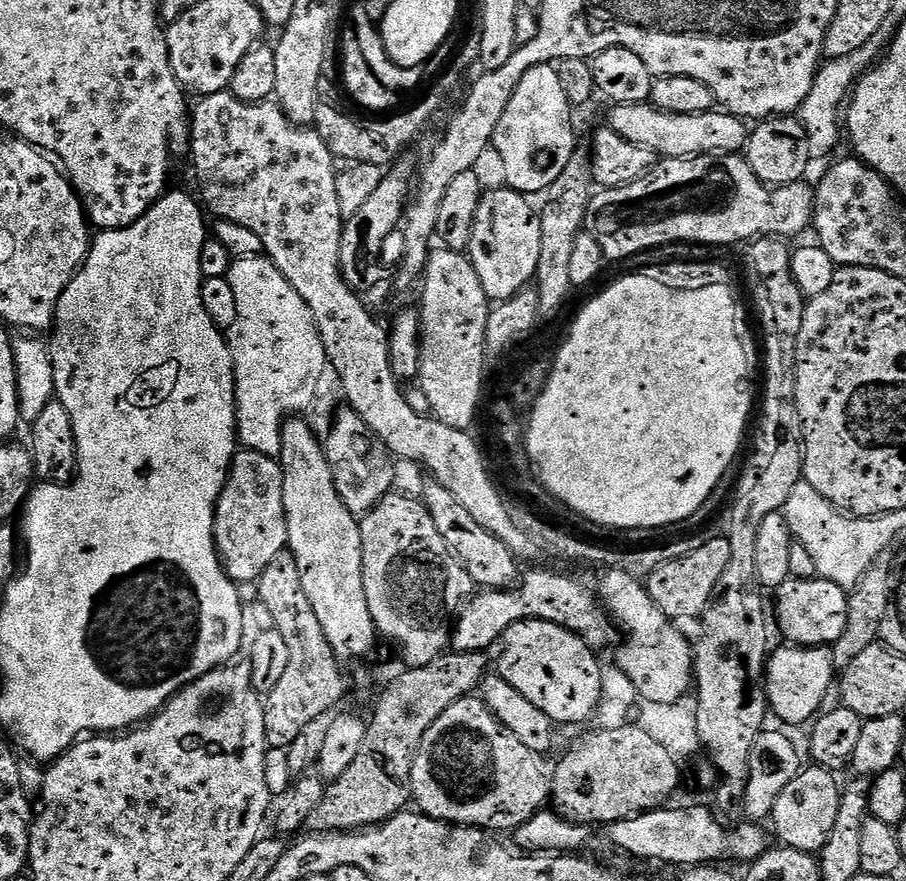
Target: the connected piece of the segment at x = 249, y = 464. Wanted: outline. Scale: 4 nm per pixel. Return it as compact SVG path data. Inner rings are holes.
M247 450L237 451L232 459L232 466L228 470L228 480L216 503L216 551L231 580L237 585L245 586L251 582L259 581L260 575L278 558L280 552L288 546L288 523L286 522L286 506L282 498L282 482L284 471L280 468L280 461L275 456L258 454Z

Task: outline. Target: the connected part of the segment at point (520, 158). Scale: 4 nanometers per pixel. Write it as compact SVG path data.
M556 71L528 72L526 78L518 82L518 90L514 90L514 98L510 98L510 106L506 106L506 114L502 114L502 122L498 122L491 143L494 152L496 148L500 155L500 164L504 167L503 183L507 187L525 194L547 193L578 150L572 112L573 105L562 91Z

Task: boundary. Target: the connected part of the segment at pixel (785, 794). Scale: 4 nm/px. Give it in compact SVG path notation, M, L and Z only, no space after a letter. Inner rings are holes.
M808 766L801 769L794 781L782 790L775 802L770 817L774 824L777 836L785 847L796 849L799 852L818 854L823 851L829 841L838 818L840 805L841 785L838 786L835 776L829 769L819 766Z

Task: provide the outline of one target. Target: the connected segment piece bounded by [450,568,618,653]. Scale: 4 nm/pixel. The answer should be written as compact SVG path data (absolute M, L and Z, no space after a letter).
M536 568L533 572L523 573L522 579L515 586L507 590L480 590L473 595L472 599L460 609L452 630L451 647L457 652L483 652L489 651L492 643L503 641L506 630L523 620L545 620L554 622L566 630L570 630L582 642L586 642L589 648L601 650L611 649L618 636L618 629L611 616L608 615L599 595L592 592L580 580L572 576L563 576L560 572L551 572L548 568Z

